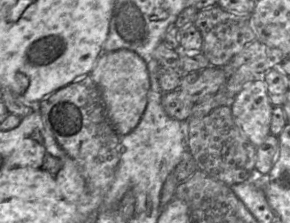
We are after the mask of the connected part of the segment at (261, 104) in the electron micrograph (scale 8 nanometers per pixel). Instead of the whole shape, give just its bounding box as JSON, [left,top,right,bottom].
[230,78,273,147]

